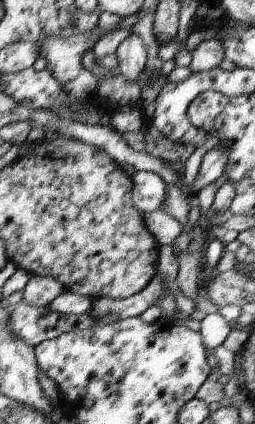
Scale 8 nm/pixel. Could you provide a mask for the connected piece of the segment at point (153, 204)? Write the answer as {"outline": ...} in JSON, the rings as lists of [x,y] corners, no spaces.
{"outline":[[[135,171],[131,175],[133,179],[133,205],[137,211],[143,215],[159,211],[163,197],[165,197],[165,181],[157,173],[147,173],[147,171]]]}

